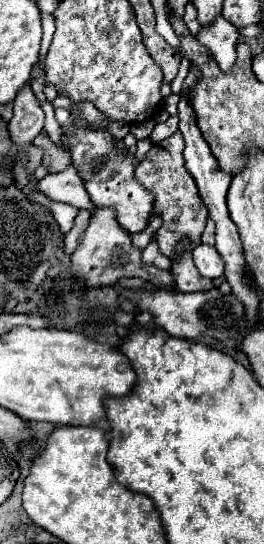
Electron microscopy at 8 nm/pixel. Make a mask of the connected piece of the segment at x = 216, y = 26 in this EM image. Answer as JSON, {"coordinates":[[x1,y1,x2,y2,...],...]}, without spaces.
{"coordinates":[[217,16,217,20,213,20,213,24,201,26,201,30,197,32,197,40,205,48,211,50,217,64,225,72,231,70,231,66,235,64,237,38,239,38,237,28,233,28,233,24,229,24,223,16]]}

